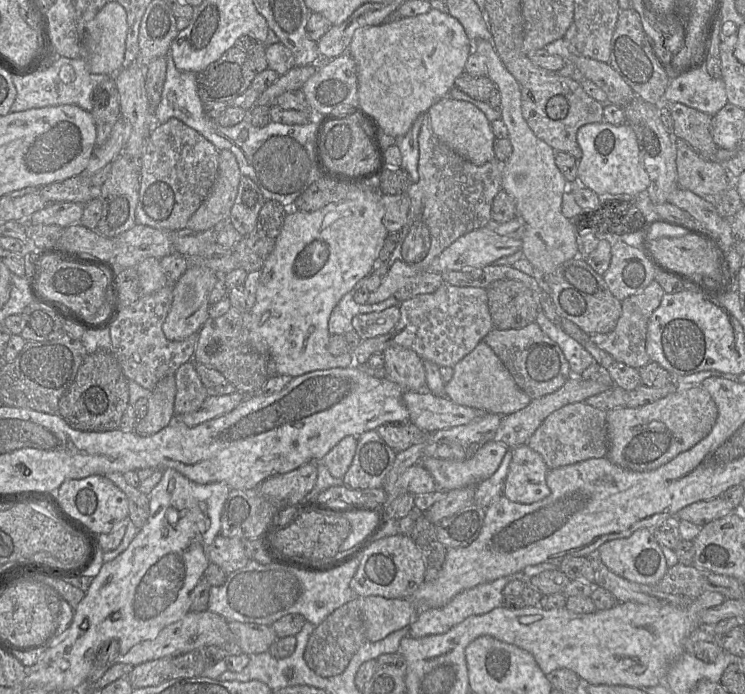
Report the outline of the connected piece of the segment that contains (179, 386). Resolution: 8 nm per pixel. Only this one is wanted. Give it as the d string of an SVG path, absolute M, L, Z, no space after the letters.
M193 361L182 364L175 372L176 396L175 415L197 411L209 396Z

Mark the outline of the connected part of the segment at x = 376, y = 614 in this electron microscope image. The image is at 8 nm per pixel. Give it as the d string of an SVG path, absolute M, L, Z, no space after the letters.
M382 596L361 598L360 607L366 639L373 642L409 627L419 613L409 599Z

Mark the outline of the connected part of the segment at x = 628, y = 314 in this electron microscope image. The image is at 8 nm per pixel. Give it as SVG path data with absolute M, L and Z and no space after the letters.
M653 280L643 292L629 296L621 302L622 313L613 331L606 334L591 334L591 341L608 352L614 361L638 370L646 366L651 361L646 351L648 323L653 312L659 307L664 294L660 284Z

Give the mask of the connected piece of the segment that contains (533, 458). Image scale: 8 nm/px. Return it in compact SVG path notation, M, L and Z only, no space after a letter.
M527 444L512 450L503 494L512 502L531 504L547 497L550 489L546 482L549 468L542 456Z

